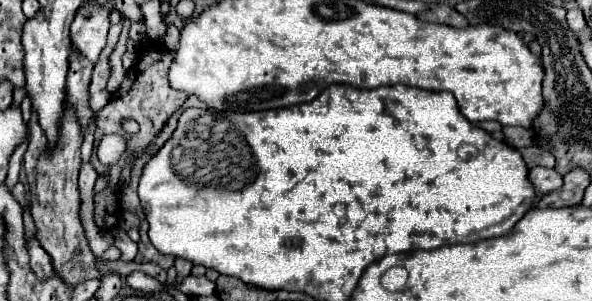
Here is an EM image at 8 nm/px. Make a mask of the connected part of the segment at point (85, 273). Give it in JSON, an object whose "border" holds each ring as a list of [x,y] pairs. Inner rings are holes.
{"border":[[[69,99],[63,103],[65,111],[59,119],[59,137],[55,141],[55,147],[49,147],[45,131],[39,125],[37,111],[31,111],[29,119],[29,147],[23,157],[29,193],[31,193],[31,213],[37,225],[37,241],[41,247],[51,255],[55,271],[65,283],[83,283],[87,279],[101,277],[95,267],[95,257],[87,245],[87,239],[83,235],[83,227],[79,221],[79,189],[77,189],[77,175],[81,167],[81,143],[83,133],[75,115],[73,105]],[[75,251],[81,251],[75,255]]]}

